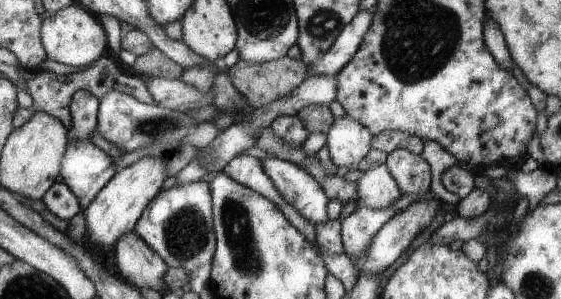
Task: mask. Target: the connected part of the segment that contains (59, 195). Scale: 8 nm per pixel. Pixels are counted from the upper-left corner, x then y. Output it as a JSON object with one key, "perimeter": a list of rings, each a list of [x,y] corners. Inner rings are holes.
{"perimeter":[[[61,179],[42,198],[47,209],[63,220],[70,220],[82,212],[80,199]]]}

